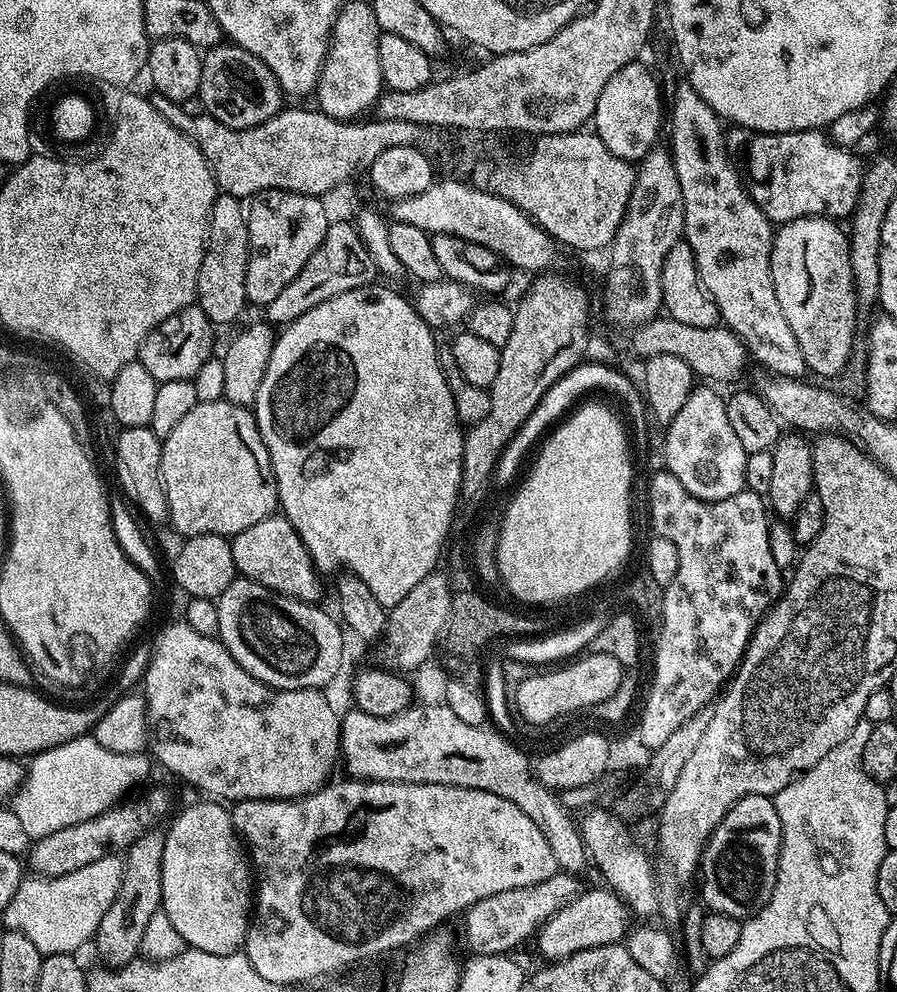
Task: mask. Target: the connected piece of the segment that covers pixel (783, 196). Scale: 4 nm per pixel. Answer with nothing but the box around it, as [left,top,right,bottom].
[726,130,866,225]

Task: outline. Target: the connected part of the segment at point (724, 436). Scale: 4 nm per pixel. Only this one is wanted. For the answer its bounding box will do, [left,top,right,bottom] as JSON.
[662,386,748,500]

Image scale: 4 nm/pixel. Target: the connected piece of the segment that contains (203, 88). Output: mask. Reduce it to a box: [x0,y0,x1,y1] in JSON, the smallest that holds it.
[198,42,282,128]

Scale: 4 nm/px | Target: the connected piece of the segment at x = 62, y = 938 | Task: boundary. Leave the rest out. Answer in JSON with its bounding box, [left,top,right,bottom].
[2,854,123,957]

